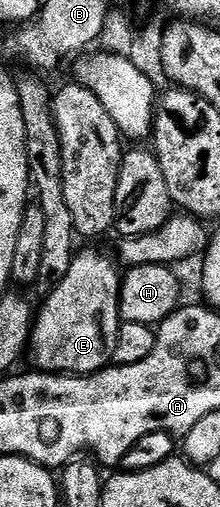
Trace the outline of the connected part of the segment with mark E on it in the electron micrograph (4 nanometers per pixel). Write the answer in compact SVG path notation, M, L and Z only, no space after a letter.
M86 249L72 258L70 272L47 299L33 322L29 343L39 370L49 374L92 374L103 370L115 356L117 333L120 331L121 272L104 255Z

